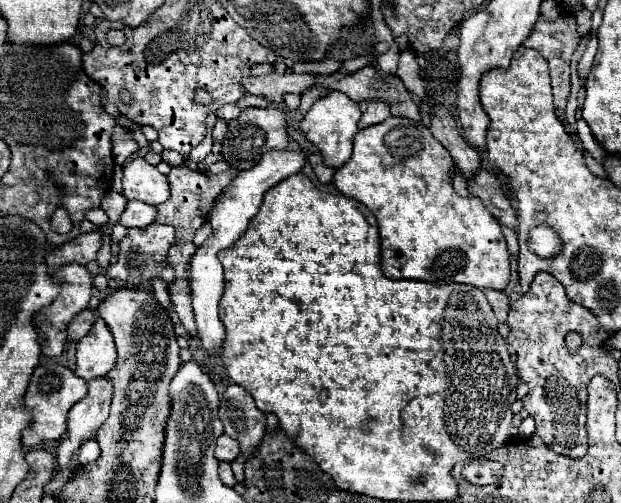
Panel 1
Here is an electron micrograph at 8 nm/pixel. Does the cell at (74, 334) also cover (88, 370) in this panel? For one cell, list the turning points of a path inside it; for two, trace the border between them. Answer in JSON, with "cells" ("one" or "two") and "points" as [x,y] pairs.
{"cells":"two","points":[[78,342],[92,329],[92,326],[94,325],[94,322],[96,321],[96,318],[98,316]]}

